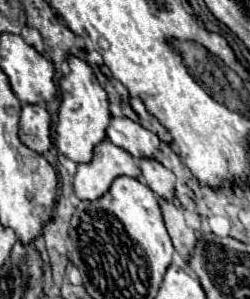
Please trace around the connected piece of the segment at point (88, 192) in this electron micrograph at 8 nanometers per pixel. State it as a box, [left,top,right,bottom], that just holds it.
[74,141,140,201]

